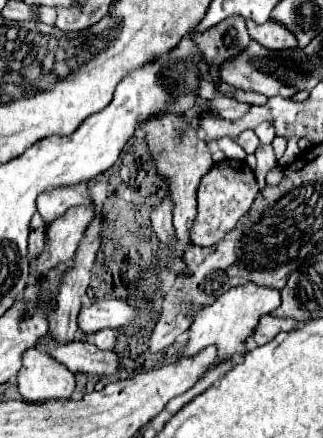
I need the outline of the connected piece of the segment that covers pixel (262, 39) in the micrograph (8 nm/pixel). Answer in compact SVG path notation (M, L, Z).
M249 20L247 30L253 40L257 40L261 46L267 46L271 50L283 50L283 48L297 46L297 38L293 36L293 32L273 20L269 20L265 24L255 24L253 20Z

